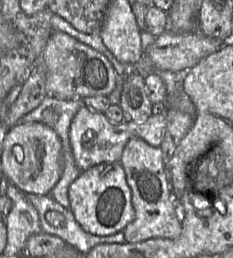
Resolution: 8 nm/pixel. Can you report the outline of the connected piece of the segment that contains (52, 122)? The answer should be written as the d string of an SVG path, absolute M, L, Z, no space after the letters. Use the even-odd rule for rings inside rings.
M47 96L38 107L25 115L21 122L42 123L52 128L60 137L62 150L70 148L70 125L78 111L86 106L85 100L61 100Z

